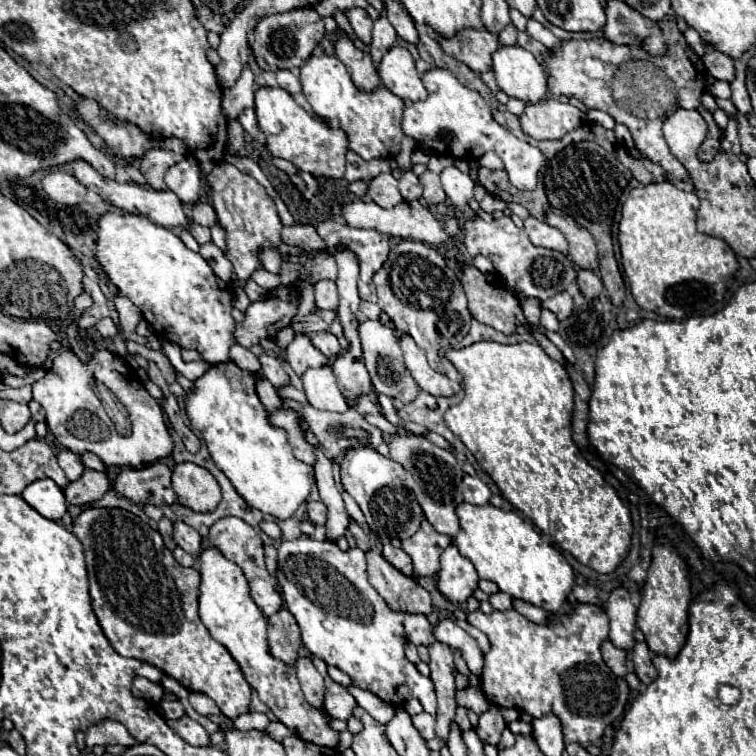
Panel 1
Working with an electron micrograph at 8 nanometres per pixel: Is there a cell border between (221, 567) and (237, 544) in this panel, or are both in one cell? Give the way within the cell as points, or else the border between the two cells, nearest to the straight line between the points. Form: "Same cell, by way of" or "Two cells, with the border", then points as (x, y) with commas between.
Two cells, with the border (204, 543), (215, 545), (224, 554), (224, 557), (240, 566), (248, 580), (252, 599), (262, 610), (264, 617), (267, 618)

